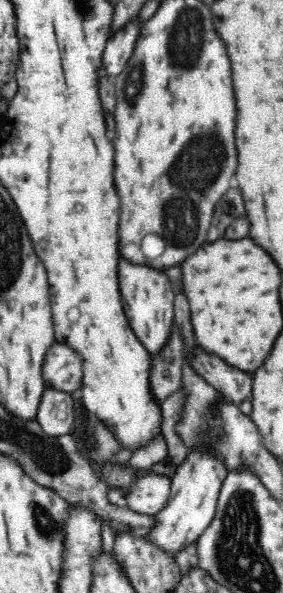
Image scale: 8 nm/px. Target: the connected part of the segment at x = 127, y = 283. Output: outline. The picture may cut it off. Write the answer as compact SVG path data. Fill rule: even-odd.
M119 256L117 268L120 296L129 326L144 344L150 356L155 356L169 342L174 324L175 290L166 271L155 270L143 264L131 264Z

